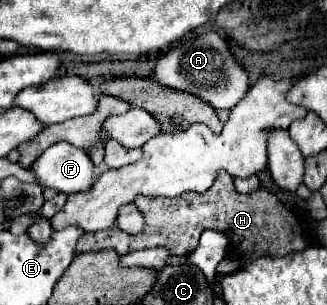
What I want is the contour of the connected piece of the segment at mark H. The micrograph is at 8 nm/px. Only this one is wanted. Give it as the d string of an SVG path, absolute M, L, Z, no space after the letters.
M219 172L213 186L203 192L187 192L179 198L163 196L139 196L134 200L137 208L145 214L145 230L139 236L129 236L115 228L103 232L89 232L85 234L79 244L77 252L99 252L99 250L117 250L119 254L129 254L133 250L157 248L165 246L165 250L173 250L173 256L187 258L199 246L199 236L205 230L223 232L231 242L231 252L239 258L239 268L255 262L263 256L283 256L289 252L305 250L309 244L305 240L303 228L299 226L299 218L287 208L285 218L285 204L277 200L277 196L265 188L257 188L251 194L239 194L233 186L233 178L225 172Z

